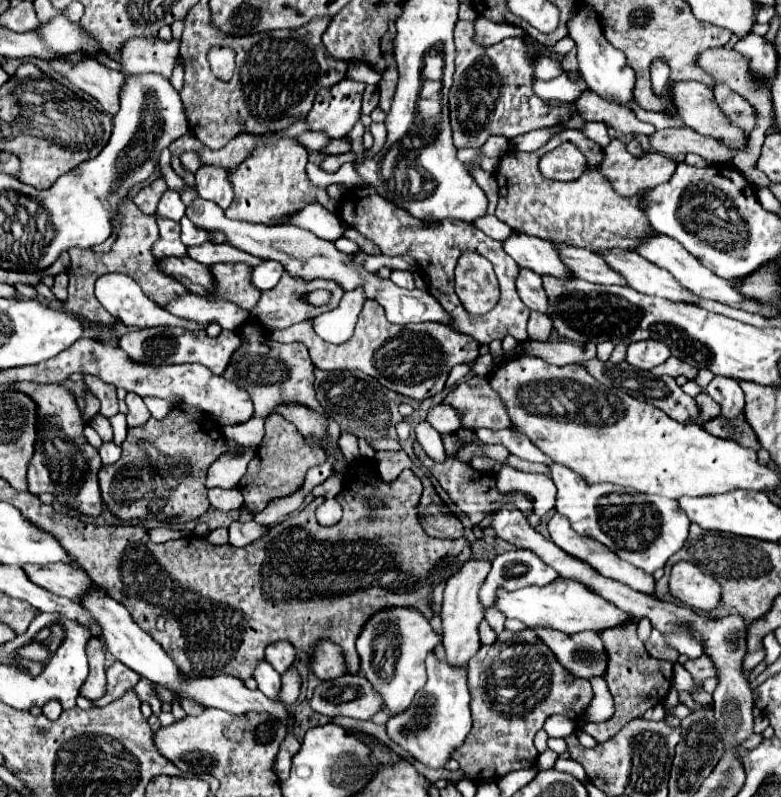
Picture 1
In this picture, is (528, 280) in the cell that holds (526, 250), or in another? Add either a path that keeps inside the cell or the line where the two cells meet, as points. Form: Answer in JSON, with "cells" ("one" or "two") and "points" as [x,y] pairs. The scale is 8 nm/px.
{"cells":"two","points":[[521,269],[529,269],[530,271],[535,271],[538,275],[542,276]]}

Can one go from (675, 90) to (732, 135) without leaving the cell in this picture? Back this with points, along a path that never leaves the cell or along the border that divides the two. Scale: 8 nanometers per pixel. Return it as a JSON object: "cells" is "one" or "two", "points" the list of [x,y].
{"cells":"one","points":[[701,115]]}

